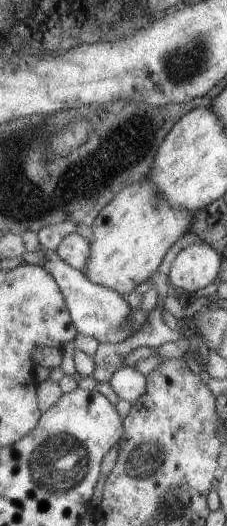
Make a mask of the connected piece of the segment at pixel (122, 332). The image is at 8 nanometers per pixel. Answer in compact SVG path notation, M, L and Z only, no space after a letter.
M43 249L46 256L43 267L58 280L79 334L93 336L100 344L126 344L126 339L135 333L130 322L135 310L129 305L129 301L123 297L123 294L87 279L83 271L67 263L58 254L58 250Z

